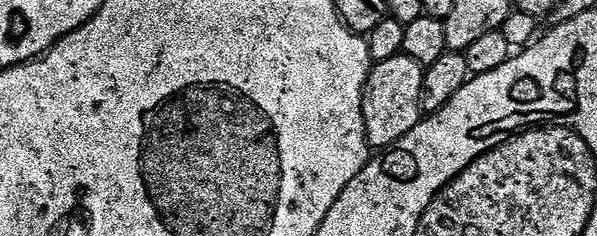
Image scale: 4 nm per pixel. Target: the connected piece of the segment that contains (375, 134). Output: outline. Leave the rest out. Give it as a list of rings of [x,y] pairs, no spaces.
[[[404,52],[391,60],[376,63],[370,69],[363,96],[365,139],[373,148],[392,148],[411,128],[418,126],[423,117],[425,97],[425,67],[408,58]]]

